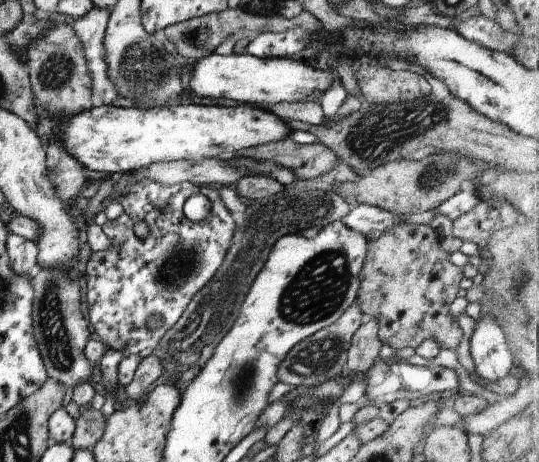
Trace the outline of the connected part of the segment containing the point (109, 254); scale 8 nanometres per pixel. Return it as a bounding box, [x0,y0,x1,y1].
[85,180,236,389]

